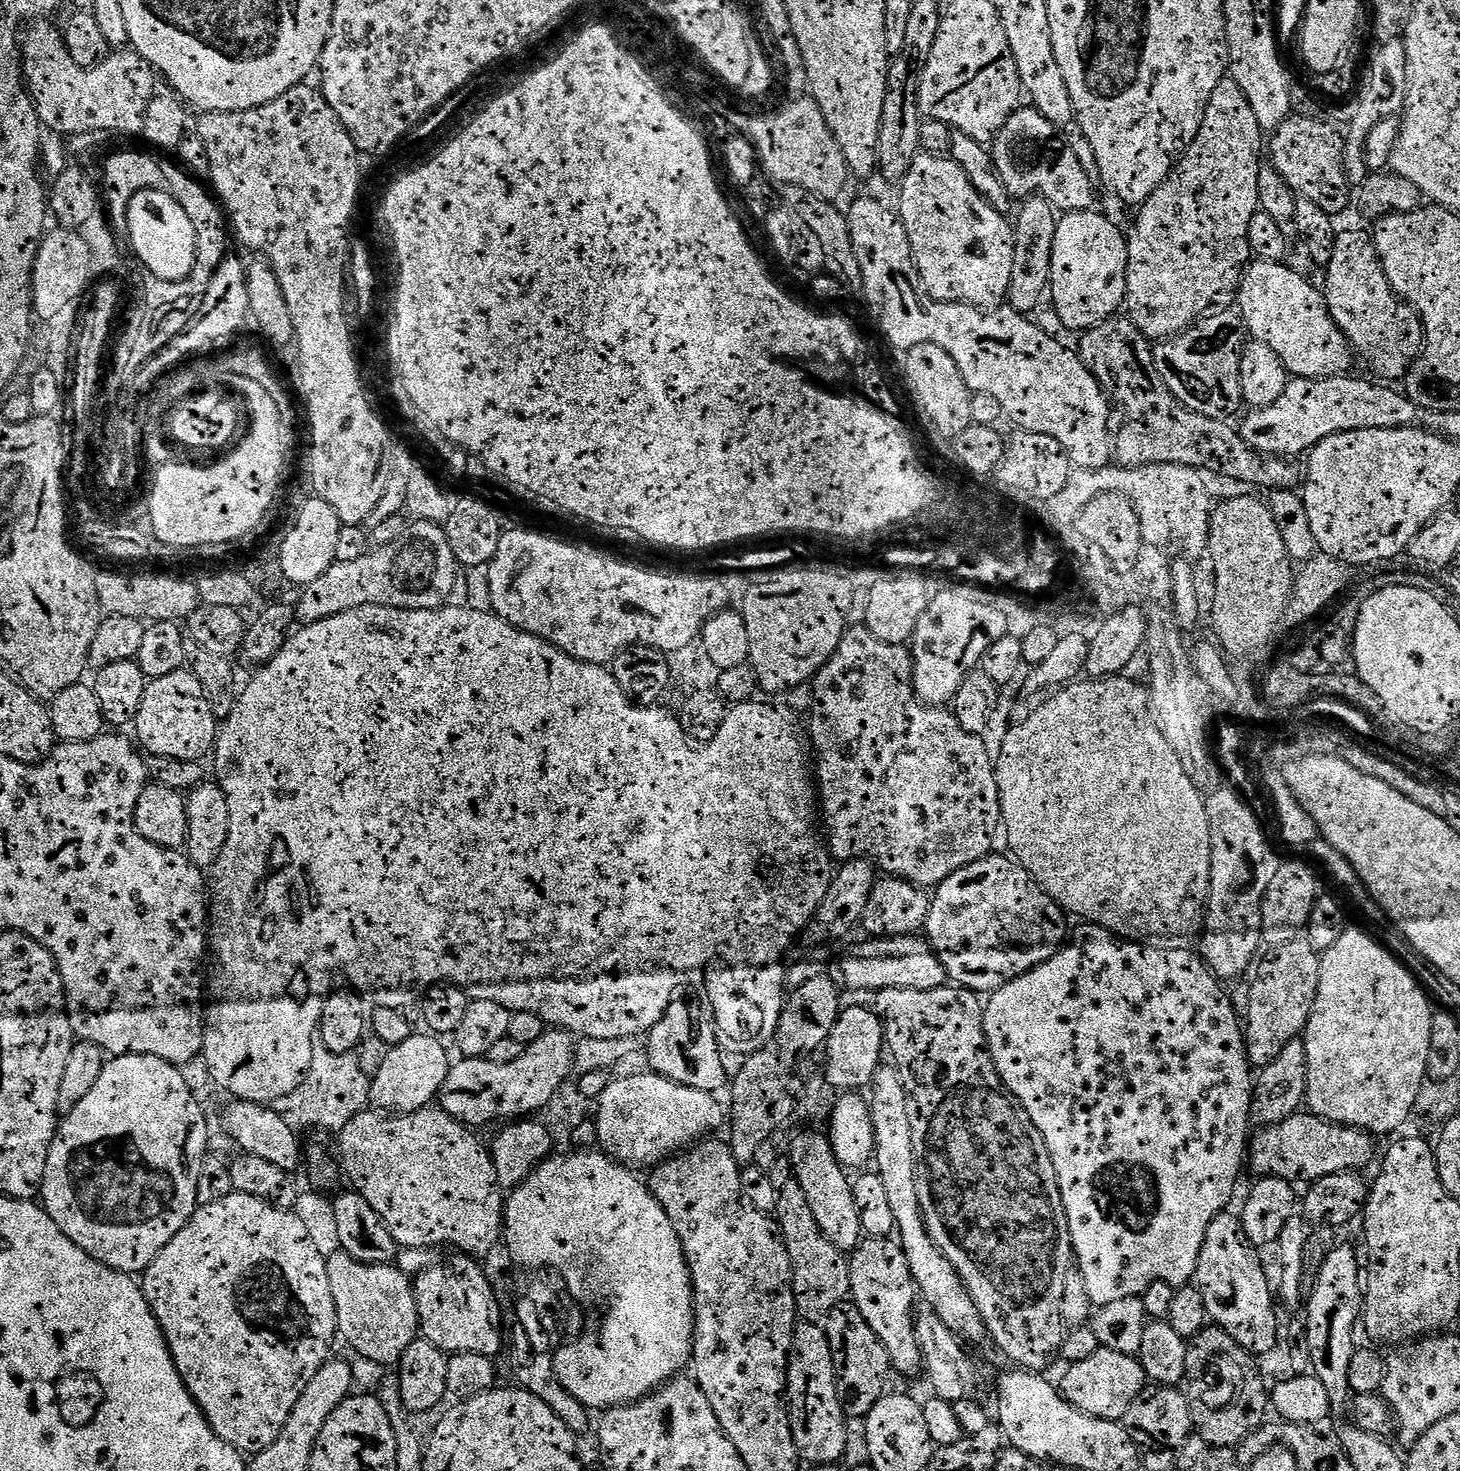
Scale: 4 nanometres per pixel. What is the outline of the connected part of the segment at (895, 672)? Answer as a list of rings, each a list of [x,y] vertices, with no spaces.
[[[852,626],[845,631],[843,638],[840,639],[838,650],[826,661],[826,663],[824,663],[822,670],[810,684],[810,713],[812,712],[812,740],[810,736],[810,748],[814,753],[814,776],[818,781],[818,804],[822,809],[822,828],[825,828],[825,830],[828,831],[828,836],[826,835],[826,847],[833,861],[849,862],[852,860],[870,860],[881,873],[887,874],[889,877],[897,880],[905,880],[906,882],[916,885],[917,888],[935,890],[942,882],[946,882],[946,878],[950,878],[950,874],[962,870],[962,866],[970,866],[970,862],[978,862],[982,857],[989,855],[989,853],[993,851],[992,843],[996,840],[996,832],[998,836],[998,833],[1002,828],[1000,791],[998,790],[998,782],[996,781],[994,756],[993,753],[988,753],[988,748],[984,745],[984,742],[986,742],[985,737],[968,734],[965,730],[962,730],[958,718],[954,716],[947,707],[926,705],[916,696],[916,691],[912,688],[912,654],[905,645],[886,644],[878,638],[874,638],[872,636],[872,631],[870,631],[868,627],[859,627],[860,628],[855,628],[855,626]]]

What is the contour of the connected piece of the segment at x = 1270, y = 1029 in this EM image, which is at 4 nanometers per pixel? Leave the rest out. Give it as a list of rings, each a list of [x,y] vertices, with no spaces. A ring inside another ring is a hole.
[[[1307,939],[1291,940],[1267,954],[1269,956],[1264,961],[1261,959],[1255,965],[1256,977],[1248,988],[1248,1020],[1246,1016],[1243,1025],[1248,1062],[1256,1070],[1270,1066],[1270,1062],[1290,1046],[1290,1042],[1303,1037],[1318,994],[1320,973],[1321,953]]]

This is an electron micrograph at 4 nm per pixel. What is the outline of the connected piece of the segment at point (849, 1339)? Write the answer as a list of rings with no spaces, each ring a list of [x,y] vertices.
[[[851,1302],[839,1304],[826,1321],[826,1331],[830,1342],[830,1354],[834,1358],[836,1371],[836,1389],[840,1405],[849,1421],[859,1421],[867,1416],[868,1411],[886,1395],[884,1388],[888,1376],[893,1375],[892,1363],[886,1354],[886,1346],[878,1342],[878,1334],[866,1326],[866,1318]]]

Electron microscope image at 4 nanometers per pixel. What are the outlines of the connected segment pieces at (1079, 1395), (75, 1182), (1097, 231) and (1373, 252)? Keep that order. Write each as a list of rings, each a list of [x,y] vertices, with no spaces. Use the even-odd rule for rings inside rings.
[[[1101,1347],[1090,1358],[1082,1358],[1082,1362],[1068,1364],[1064,1377],[1058,1380],[1058,1387],[1064,1397],[1082,1414],[1090,1414],[1103,1420],[1123,1421],[1126,1410],[1140,1396],[1146,1387],[1143,1367],[1135,1355],[1127,1356]]]
[[[113,1056],[107,1061],[98,1074],[98,1082],[94,1082],[90,1094],[70,1110],[70,1114],[59,1121],[56,1136],[46,1158],[44,1180],[38,1193],[45,1212],[54,1218],[54,1222],[66,1234],[66,1238],[74,1241],[86,1254],[90,1254],[107,1268],[129,1274],[143,1273],[154,1262],[154,1258],[168,1243],[188,1225],[188,1219],[195,1214],[200,1196],[200,1175],[204,1172],[204,1159],[208,1156],[208,1120],[204,1117],[204,1108],[196,1101],[188,1080],[175,1064],[153,1056]]]
[[[1097,210],[1066,212],[1057,219],[1054,233],[1053,257],[1050,259],[1050,300],[1056,307],[1056,316],[1076,334],[1097,328],[1102,322],[1113,319],[1121,311],[1128,295],[1128,241],[1125,233],[1112,220]]]
[[[1341,231],[1334,252],[1323,273],[1322,291],[1330,318],[1342,330],[1348,345],[1381,376],[1384,382],[1403,381],[1413,364],[1419,361],[1424,346],[1424,327],[1416,311],[1392,293],[1393,283],[1386,266],[1380,262],[1376,241],[1364,232]]]

